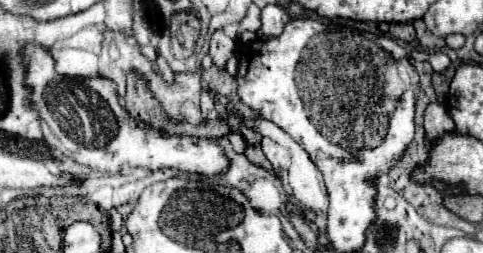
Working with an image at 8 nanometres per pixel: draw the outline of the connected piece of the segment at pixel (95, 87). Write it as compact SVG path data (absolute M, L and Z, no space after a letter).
M36 44L24 46L24 58L28 58L28 74L24 76L24 84L30 90L28 104L38 112L44 140L78 164L112 174L120 172L126 164L148 170L176 168L204 176L220 174L228 168L228 158L216 142L196 136L172 136L164 130L156 130L140 120L134 120L120 104L118 86L112 80L102 76L60 76L56 72L54 56Z

